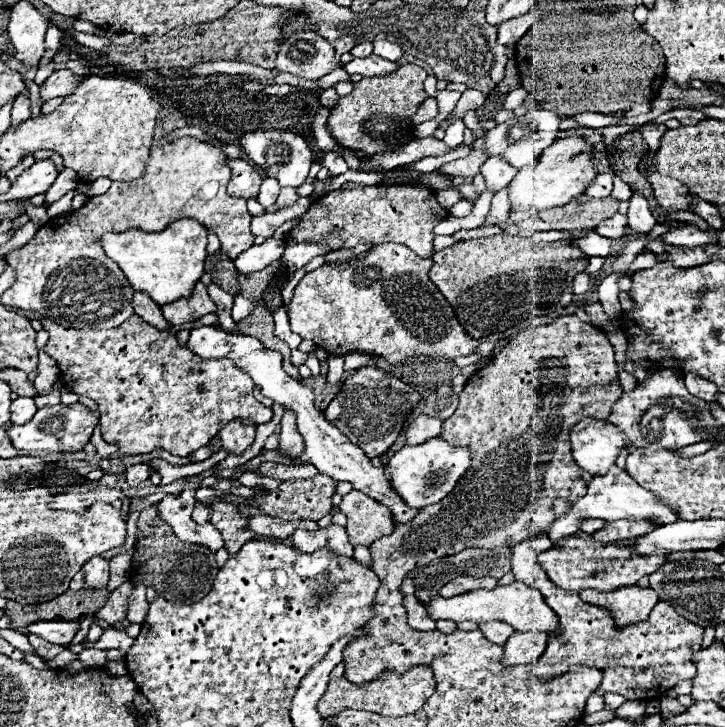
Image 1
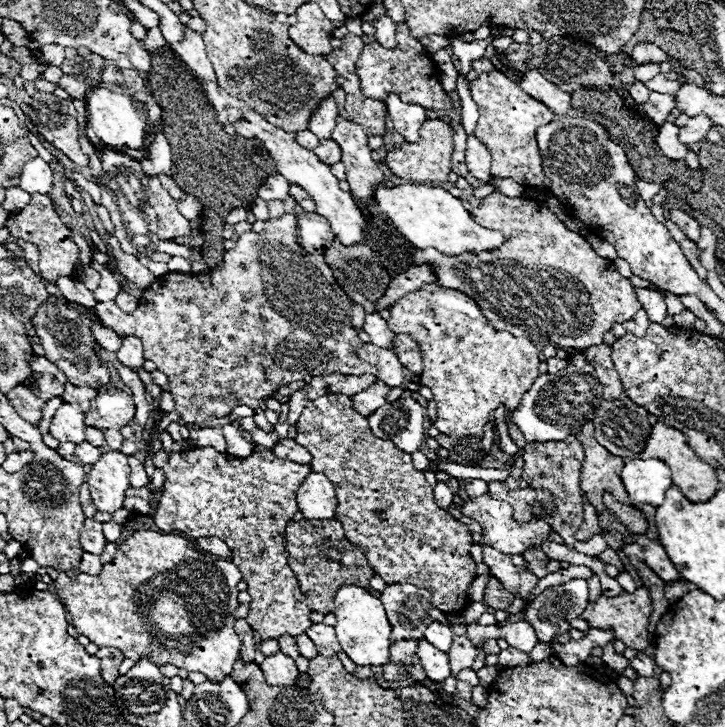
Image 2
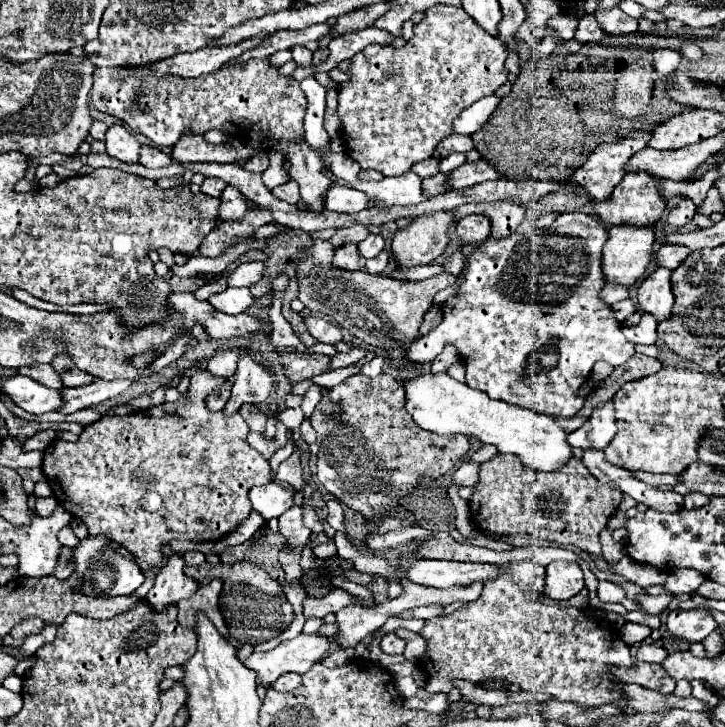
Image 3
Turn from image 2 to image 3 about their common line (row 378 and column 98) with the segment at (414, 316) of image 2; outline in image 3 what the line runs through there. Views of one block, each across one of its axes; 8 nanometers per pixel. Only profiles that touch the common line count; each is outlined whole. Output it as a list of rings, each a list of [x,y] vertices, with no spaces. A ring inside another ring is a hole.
[[[198,370],[192,376],[188,398],[182,396],[178,402],[164,402],[122,418],[100,418],[84,428],[78,442],[54,442],[44,452],[42,470],[56,500],[72,516],[84,520],[92,536],[108,536],[132,552],[132,556],[142,556],[142,562],[150,568],[162,566],[164,548],[172,540],[216,542],[234,532],[252,512],[248,490],[270,482],[270,464],[246,444],[248,426],[240,414],[226,418],[222,410],[210,412],[206,408],[210,390],[224,382],[224,378],[212,376],[208,370]]]

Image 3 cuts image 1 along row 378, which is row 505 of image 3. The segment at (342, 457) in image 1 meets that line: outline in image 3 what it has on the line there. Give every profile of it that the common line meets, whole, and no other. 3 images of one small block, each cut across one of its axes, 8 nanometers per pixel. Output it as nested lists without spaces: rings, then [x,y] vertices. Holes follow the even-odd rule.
[[[270,482],[252,488],[250,502],[252,508],[262,514],[264,520],[270,520],[270,518],[278,518],[280,514],[284,514],[288,508],[294,506],[294,492],[284,486],[278,486],[276,482]]]

